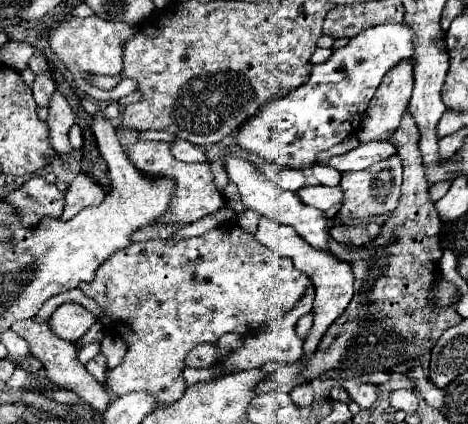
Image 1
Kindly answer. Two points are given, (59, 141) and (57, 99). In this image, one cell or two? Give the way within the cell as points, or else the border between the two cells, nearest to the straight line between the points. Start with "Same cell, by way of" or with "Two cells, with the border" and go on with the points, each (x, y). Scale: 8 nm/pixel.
Same cell, by way of (58, 136)

